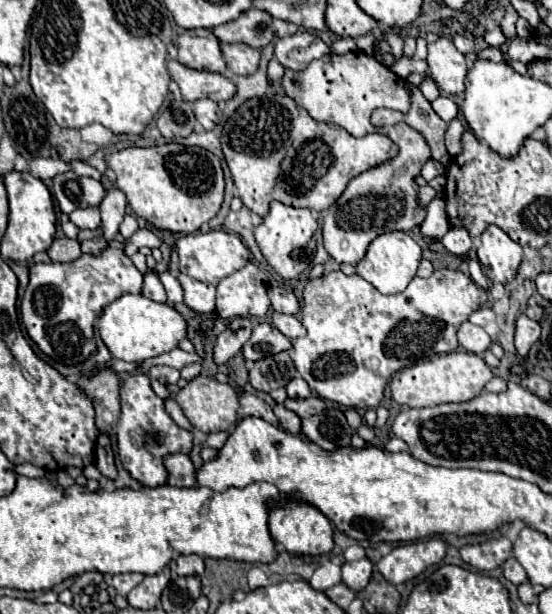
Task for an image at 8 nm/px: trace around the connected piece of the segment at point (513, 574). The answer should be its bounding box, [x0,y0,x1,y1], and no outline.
[503,557,527,585]

